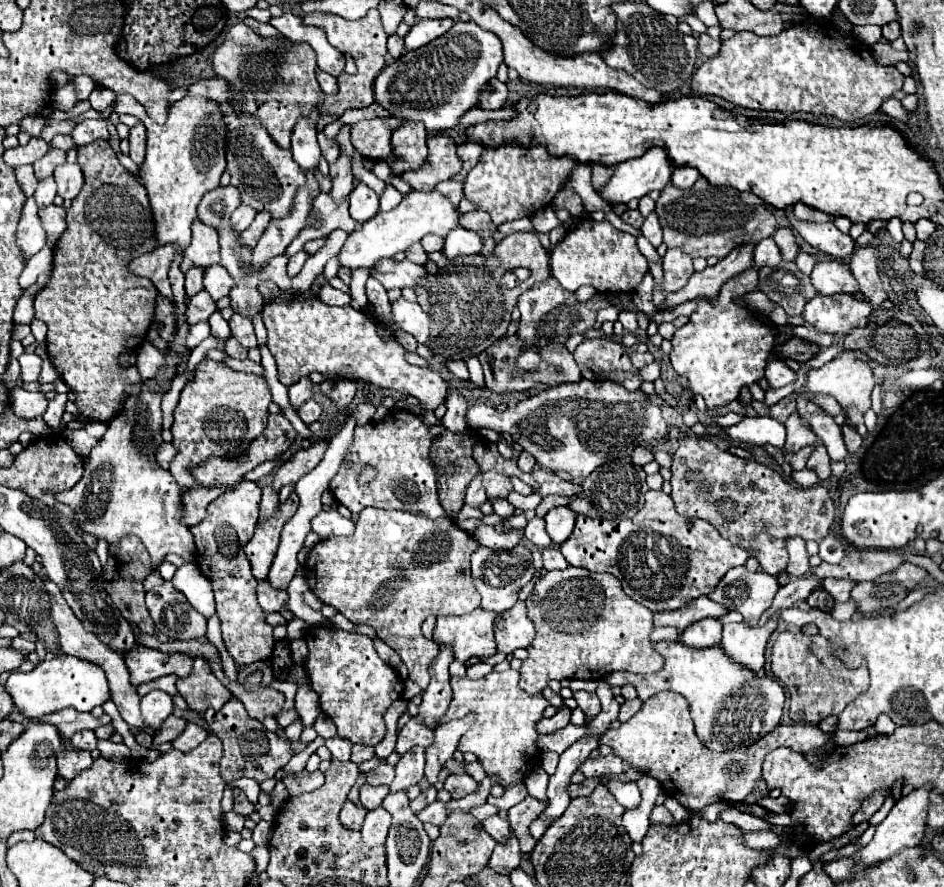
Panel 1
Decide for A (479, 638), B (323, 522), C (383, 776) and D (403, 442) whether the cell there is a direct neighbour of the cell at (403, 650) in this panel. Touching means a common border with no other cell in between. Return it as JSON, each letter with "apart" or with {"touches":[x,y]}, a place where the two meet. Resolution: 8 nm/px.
{"A":{"touches":[460,614]},"B":{"touches":[342,535]},"C":"apart","D":{"touches":[401,510]}}

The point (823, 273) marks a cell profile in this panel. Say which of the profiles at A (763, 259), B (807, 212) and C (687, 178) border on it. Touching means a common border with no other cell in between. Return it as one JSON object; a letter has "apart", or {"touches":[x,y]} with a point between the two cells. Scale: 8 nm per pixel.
{"A":"apart","B":"apart","C":"apart"}

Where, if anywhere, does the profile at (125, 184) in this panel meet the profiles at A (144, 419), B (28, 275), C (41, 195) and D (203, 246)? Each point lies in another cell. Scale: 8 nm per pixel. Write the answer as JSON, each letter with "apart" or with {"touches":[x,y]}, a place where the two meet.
{"A":{"touches":[125,400]},"B":{"touches":[52,260]},"C":"apart","D":"apart"}

